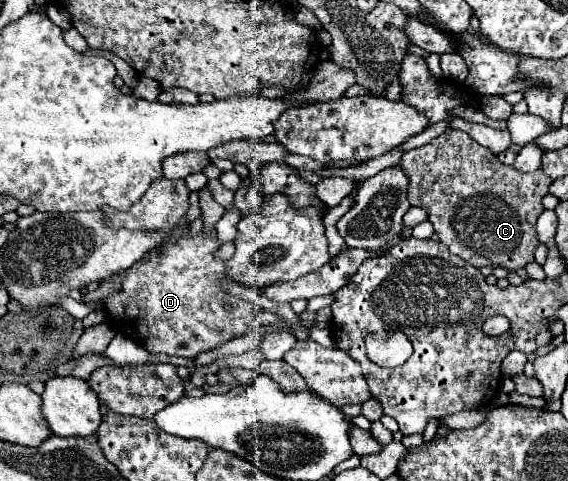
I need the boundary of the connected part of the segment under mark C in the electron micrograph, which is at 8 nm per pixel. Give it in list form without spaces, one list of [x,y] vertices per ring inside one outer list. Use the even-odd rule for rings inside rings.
[[[449,128],[439,138],[431,140],[425,146],[413,148],[403,154],[401,168],[409,176],[409,202],[411,206],[419,206],[427,210],[429,222],[435,226],[439,240],[459,258],[469,262],[475,268],[497,268],[503,266],[511,272],[525,268],[535,260],[535,246],[539,244],[535,222],[543,212],[541,200],[549,190],[551,178],[547,178],[541,170],[523,174],[511,166],[505,166],[497,160],[497,156],[483,146],[479,146],[469,134],[461,130]]]

